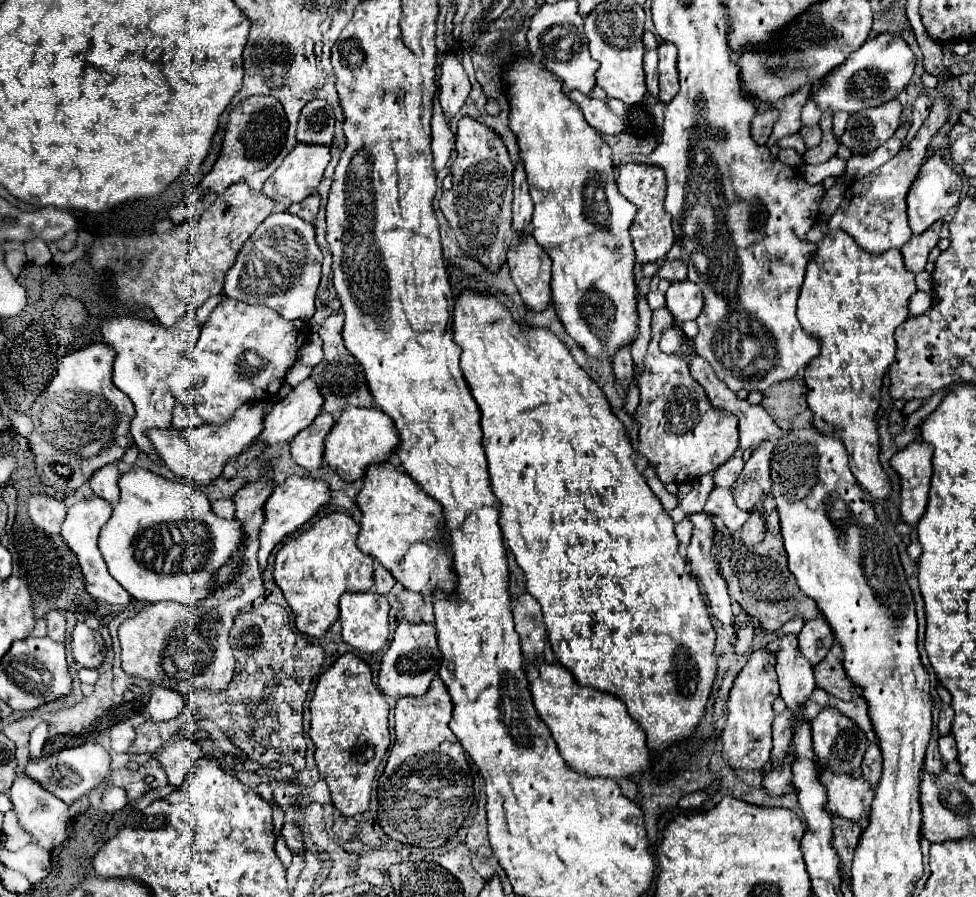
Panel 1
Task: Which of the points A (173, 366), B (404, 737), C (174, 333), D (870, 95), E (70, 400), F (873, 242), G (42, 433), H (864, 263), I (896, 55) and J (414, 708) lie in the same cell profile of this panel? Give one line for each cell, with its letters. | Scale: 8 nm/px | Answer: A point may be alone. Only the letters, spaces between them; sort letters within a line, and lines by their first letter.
A C
B J
D I
E G
F
H

